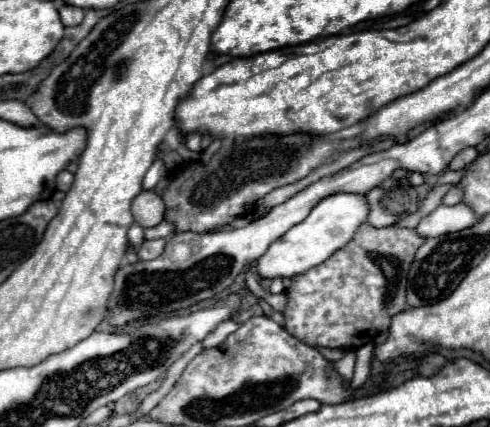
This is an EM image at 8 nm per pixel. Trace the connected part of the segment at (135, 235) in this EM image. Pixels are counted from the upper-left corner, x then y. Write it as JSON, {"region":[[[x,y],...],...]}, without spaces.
{"region":[[[134,223],[134,225],[130,227],[130,231],[128,231],[128,241],[130,241],[130,247],[132,247],[134,251],[138,251],[140,245],[144,243],[144,229]]]}

